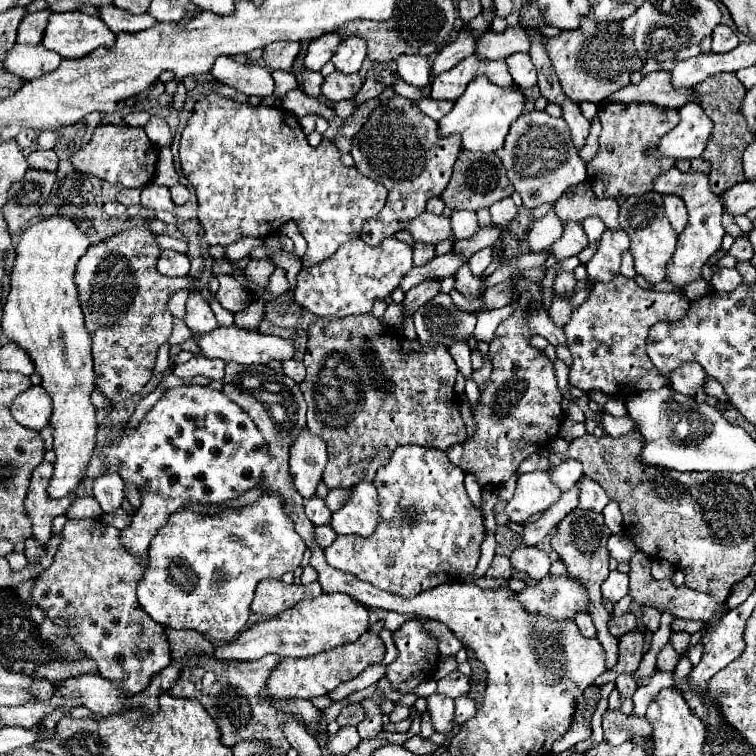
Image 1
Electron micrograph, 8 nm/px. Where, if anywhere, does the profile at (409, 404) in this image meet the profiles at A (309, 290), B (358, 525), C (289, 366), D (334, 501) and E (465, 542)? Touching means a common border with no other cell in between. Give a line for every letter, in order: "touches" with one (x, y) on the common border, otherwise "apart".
A: touches (342, 317)
B: touches (361, 481)
C: touches (306, 372)
D: touches (341, 488)
E: touches (407, 444)

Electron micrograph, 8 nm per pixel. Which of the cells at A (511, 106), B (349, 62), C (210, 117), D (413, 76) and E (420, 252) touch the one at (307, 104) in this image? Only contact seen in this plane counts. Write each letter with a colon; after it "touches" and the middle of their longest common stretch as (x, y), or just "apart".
A: apart
B: apart
C: touches (291, 112)
D: apart
E: apart

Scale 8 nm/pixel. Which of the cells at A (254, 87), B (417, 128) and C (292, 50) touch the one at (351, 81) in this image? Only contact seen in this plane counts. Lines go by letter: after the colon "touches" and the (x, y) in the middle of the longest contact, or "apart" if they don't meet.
A: apart
B: apart
C: apart

